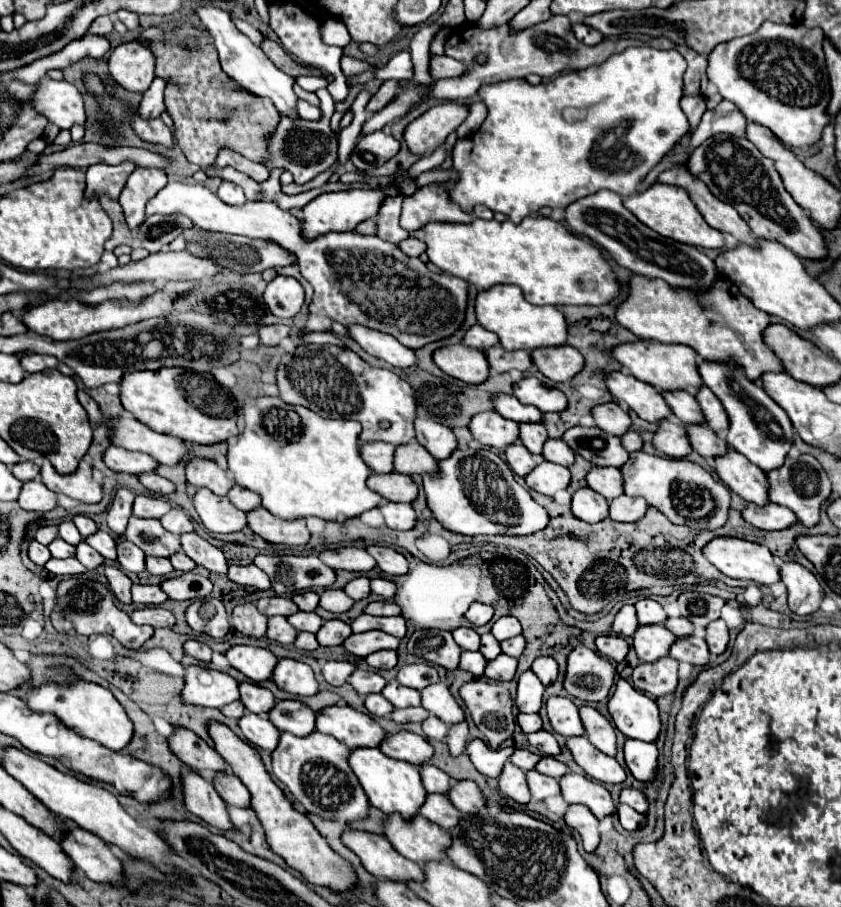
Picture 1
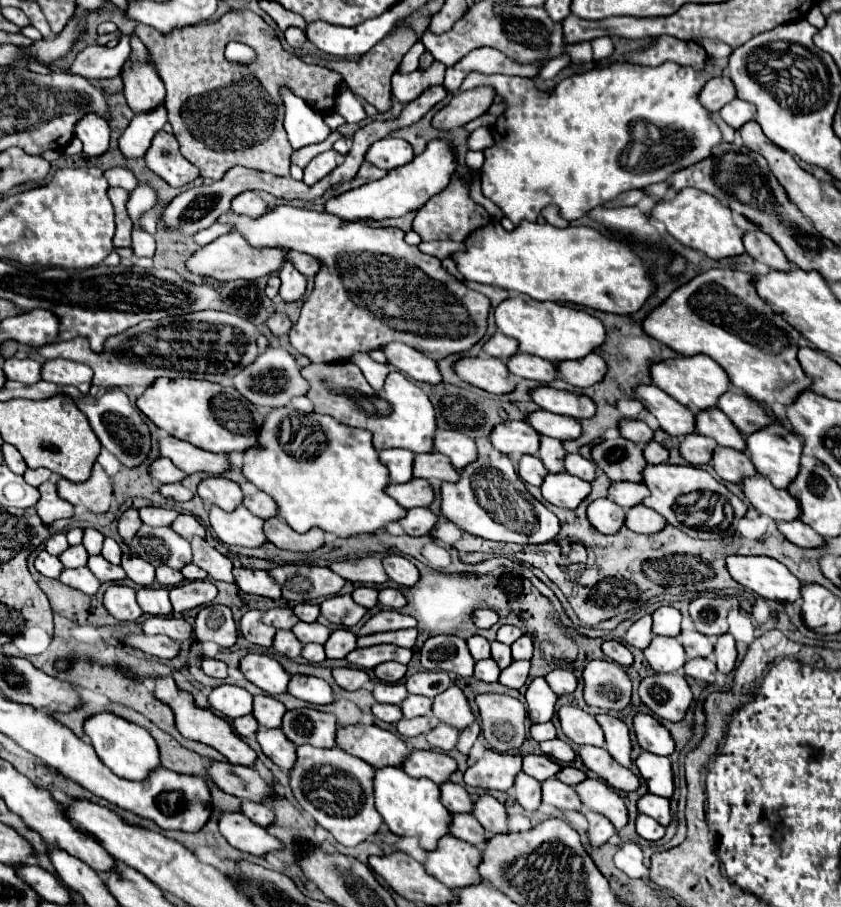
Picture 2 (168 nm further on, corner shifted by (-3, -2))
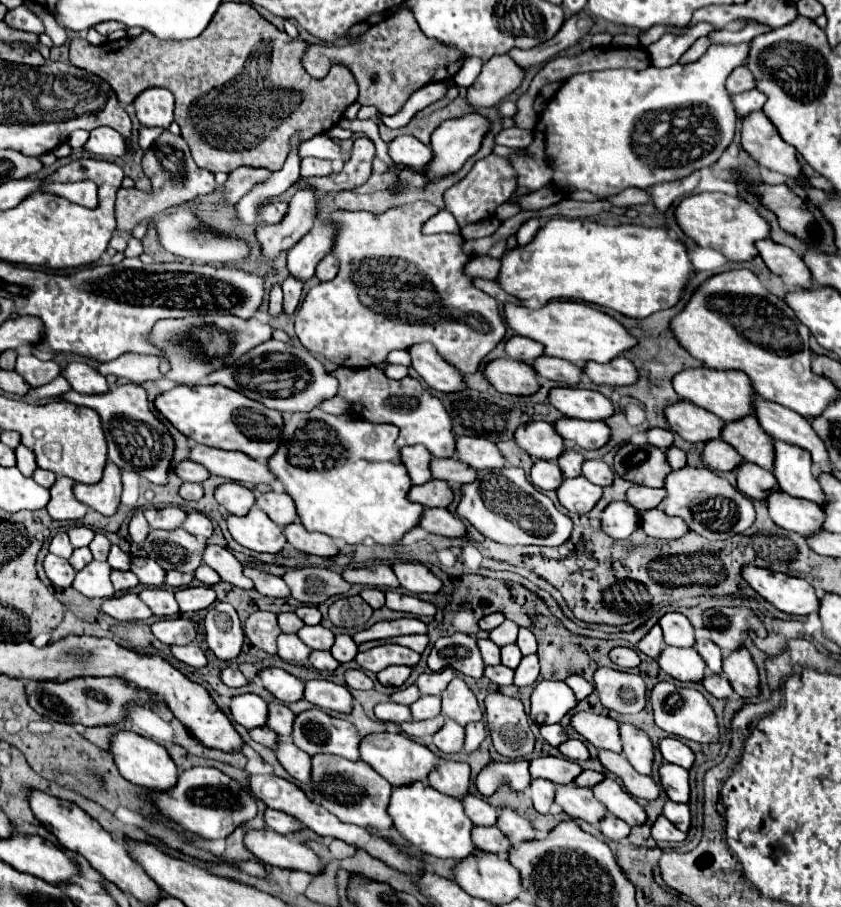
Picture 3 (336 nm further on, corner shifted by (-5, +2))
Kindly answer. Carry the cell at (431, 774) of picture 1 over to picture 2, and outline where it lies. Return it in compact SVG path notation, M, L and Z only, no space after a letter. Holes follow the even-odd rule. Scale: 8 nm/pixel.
M450 781L440 785L440 799L442 799L442 805L450 813L470 813L470 809L472 809L472 801L470 801L470 795L466 793L466 789L462 785L456 785Z

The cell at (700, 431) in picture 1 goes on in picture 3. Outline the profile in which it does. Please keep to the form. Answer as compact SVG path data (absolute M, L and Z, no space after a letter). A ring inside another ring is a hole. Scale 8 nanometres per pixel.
M744 463L742 469L736 471L736 477L738 477L738 489L754 501L766 501L766 497L772 491L780 489L776 477L770 471L764 471L752 463Z

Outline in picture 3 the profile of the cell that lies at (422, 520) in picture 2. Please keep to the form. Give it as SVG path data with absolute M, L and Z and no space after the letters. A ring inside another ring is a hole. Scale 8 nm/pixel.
M426 509L424 511L424 521L420 521L420 527L434 535L444 535L444 537L466 537L468 529L464 521L456 515L452 515L448 509Z

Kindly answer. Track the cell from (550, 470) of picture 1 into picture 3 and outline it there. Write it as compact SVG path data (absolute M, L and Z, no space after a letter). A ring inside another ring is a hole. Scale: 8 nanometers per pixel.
M586 477L564 479L556 491L560 503L572 513L588 513L602 497L602 487L592 485Z

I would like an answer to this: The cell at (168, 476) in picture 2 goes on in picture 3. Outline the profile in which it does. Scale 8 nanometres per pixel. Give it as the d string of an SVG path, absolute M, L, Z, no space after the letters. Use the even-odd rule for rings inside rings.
M182 461L178 467L176 467L176 473L184 479L184 481L196 481L196 483L202 483L210 477L210 471L200 465L200 463L194 463L194 461Z

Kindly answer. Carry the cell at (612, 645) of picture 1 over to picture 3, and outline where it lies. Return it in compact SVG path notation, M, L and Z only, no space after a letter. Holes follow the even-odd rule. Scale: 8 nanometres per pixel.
M614 647L610 651L610 659L622 667L622 669L632 669L632 667L638 667L640 665L640 657L634 649L628 649L628 647Z

